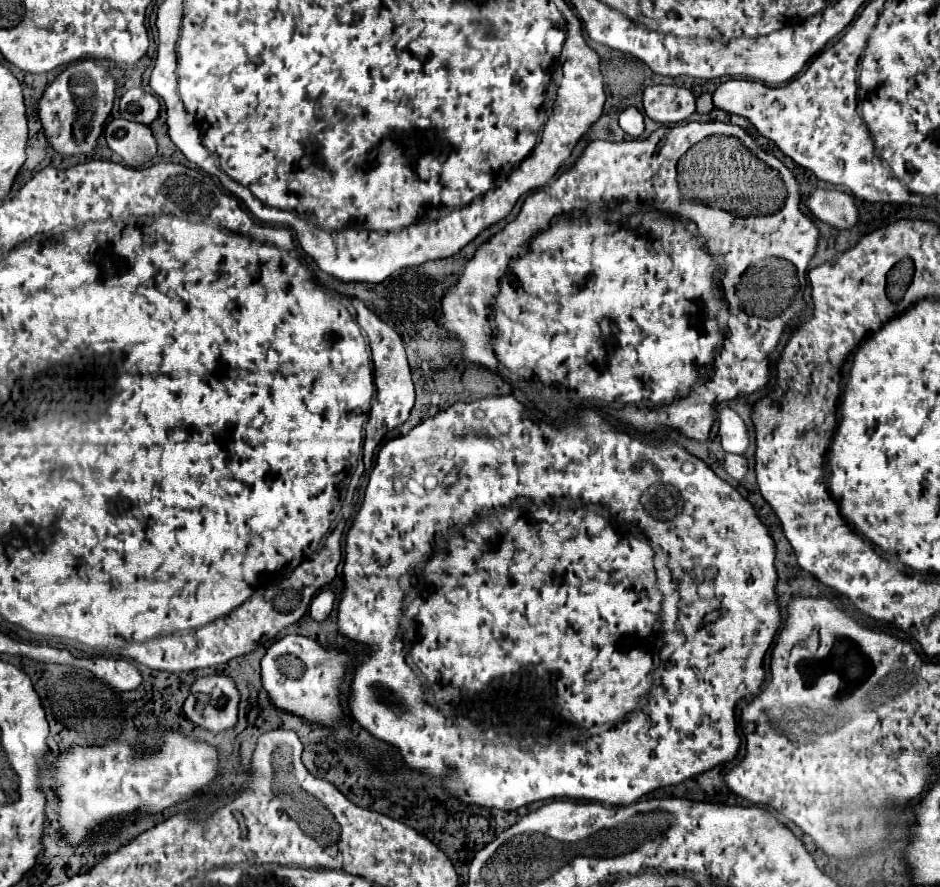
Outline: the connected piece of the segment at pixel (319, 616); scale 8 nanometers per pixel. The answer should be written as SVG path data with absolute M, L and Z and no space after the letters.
M326 589L320 591L320 593L314 597L312 605L310 605L310 617L312 617L314 621L324 621L324 619L330 615L332 607L334 607L334 599L336 599L334 591L326 591Z

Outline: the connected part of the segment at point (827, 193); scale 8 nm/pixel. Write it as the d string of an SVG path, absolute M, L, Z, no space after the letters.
M816 189L806 199L814 217L836 229L852 229L858 223L858 207L850 193L838 189Z

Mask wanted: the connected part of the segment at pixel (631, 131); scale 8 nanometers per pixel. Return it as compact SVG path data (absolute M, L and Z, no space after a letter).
M626 107L618 115L618 123L630 137L640 137L644 131L644 117L636 107Z

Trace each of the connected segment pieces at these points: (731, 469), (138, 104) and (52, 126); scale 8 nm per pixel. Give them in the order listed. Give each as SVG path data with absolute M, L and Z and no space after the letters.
M728 453L726 455L726 459L724 459L724 469L728 471L728 475L730 477L734 477L734 479L744 479L744 475L746 475L746 471L748 471L748 461L742 457L742 455L732 455L732 453Z
M130 89L120 97L120 115L128 121L150 125L160 111L160 103L144 89Z
M78 61L68 65L56 81L46 89L40 101L40 121L50 145L62 155L82 155L92 151L102 133L112 101L116 97L116 81L98 61Z

